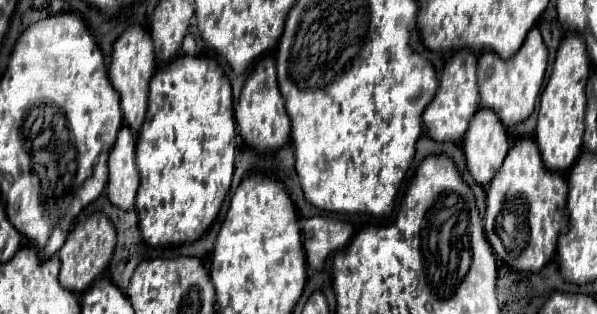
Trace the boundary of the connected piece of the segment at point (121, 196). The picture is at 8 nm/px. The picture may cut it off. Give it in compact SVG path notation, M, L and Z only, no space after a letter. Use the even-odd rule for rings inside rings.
M124 123L122 129L118 131L116 145L108 159L110 177L108 177L108 185L106 185L108 199L124 211L134 209L134 199L136 199L136 191L140 185L138 169L134 163L134 153L136 153L134 145L136 145L134 133Z

